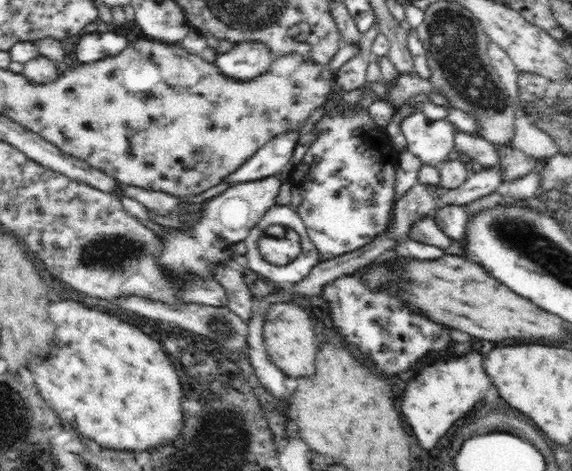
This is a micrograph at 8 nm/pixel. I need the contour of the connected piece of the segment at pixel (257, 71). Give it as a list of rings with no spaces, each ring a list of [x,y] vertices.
[[[239,42],[226,53],[218,53],[214,65],[233,80],[250,81],[269,70],[274,56],[266,44]]]

